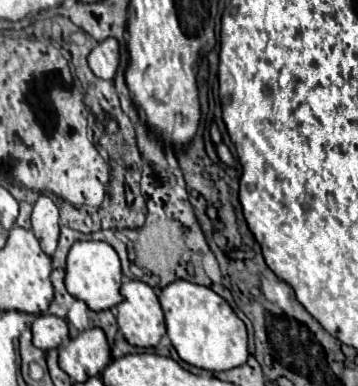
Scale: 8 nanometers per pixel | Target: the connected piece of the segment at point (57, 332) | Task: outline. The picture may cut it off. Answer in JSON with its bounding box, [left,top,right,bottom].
[32,313,68,351]

